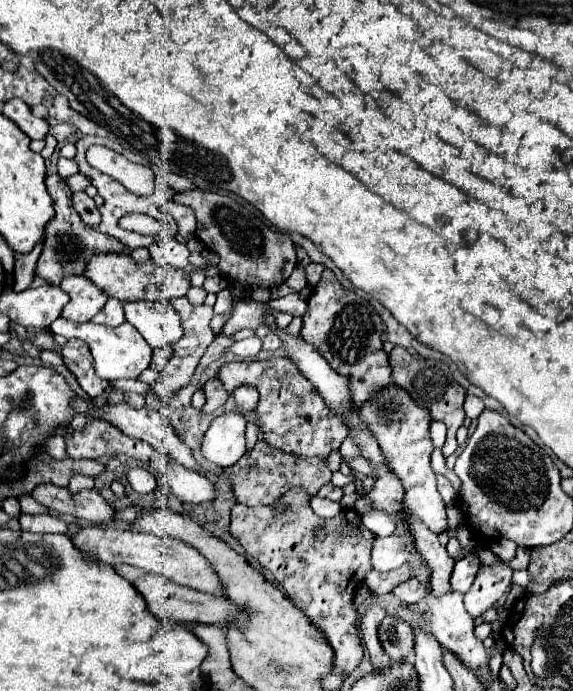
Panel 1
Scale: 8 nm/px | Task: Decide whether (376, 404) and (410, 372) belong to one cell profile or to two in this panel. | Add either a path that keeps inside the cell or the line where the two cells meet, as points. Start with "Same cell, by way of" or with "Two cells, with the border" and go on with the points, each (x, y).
Two cells, with the border (393, 383), (403, 387), (413, 399), (418, 401)

